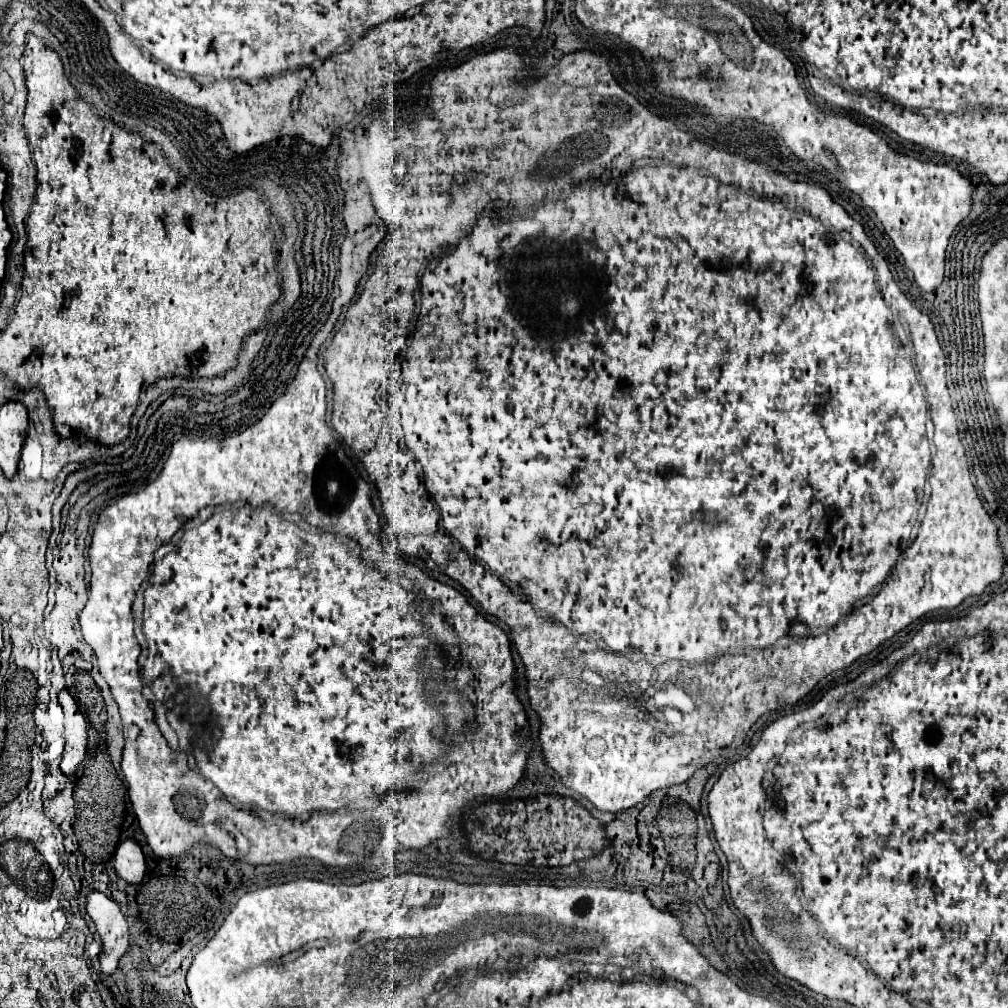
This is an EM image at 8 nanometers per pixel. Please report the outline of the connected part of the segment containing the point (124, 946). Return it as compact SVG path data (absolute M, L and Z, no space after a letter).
M102 892L88 894L86 912L94 920L96 932L102 938L102 952L98 954L100 970L104 974L114 974L118 960L128 950L128 922L118 904Z

